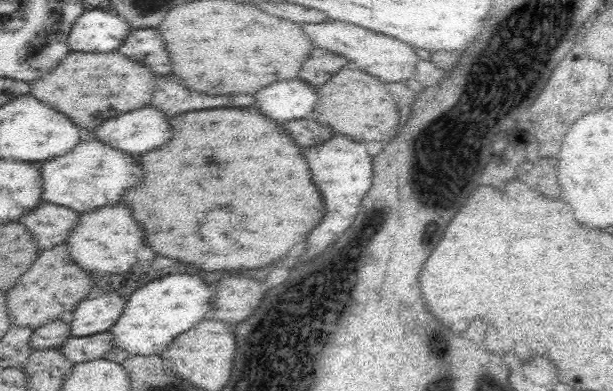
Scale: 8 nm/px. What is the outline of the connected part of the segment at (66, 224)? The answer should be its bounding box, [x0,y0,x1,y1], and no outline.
[21,203,78,249]

